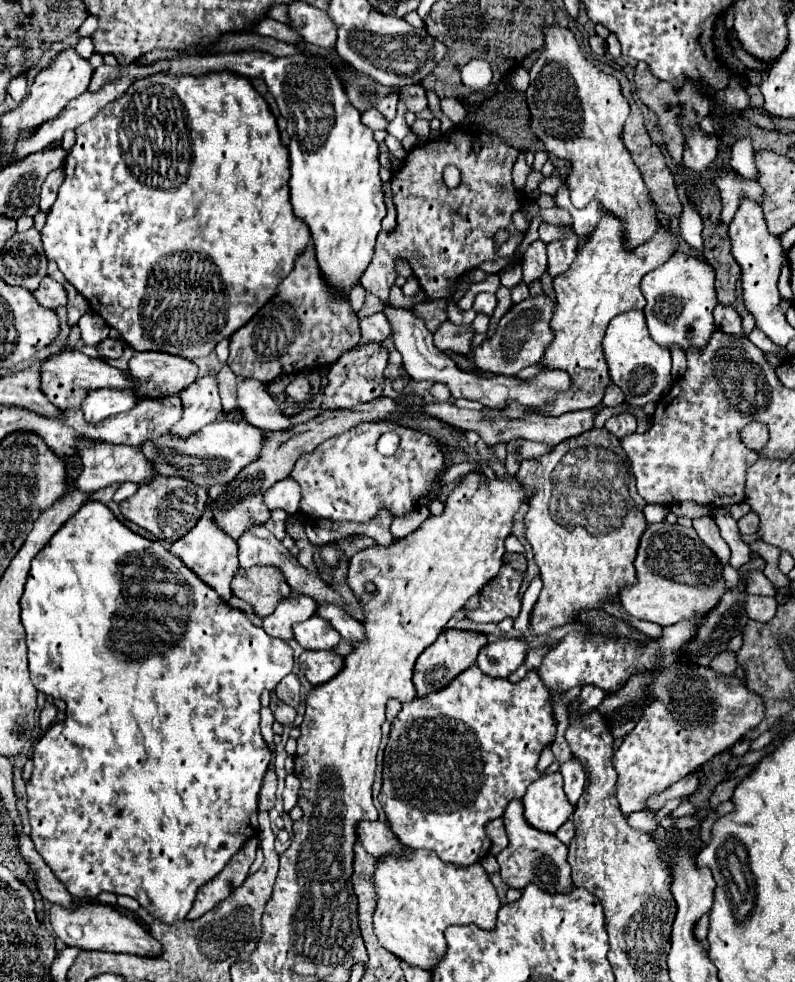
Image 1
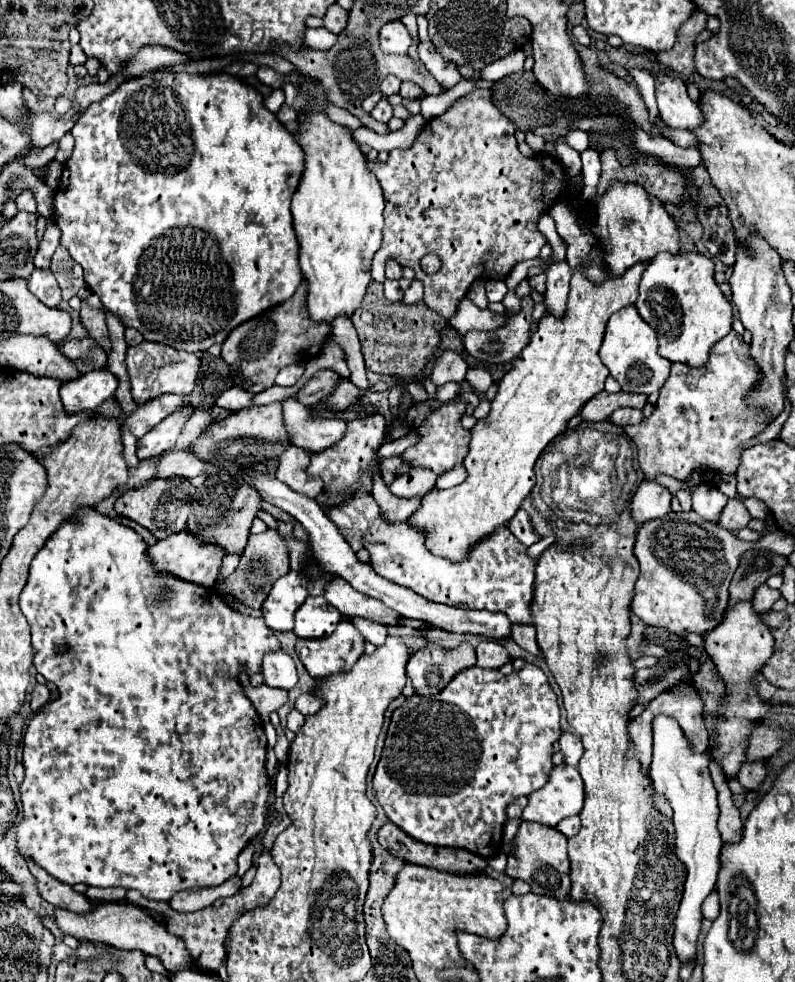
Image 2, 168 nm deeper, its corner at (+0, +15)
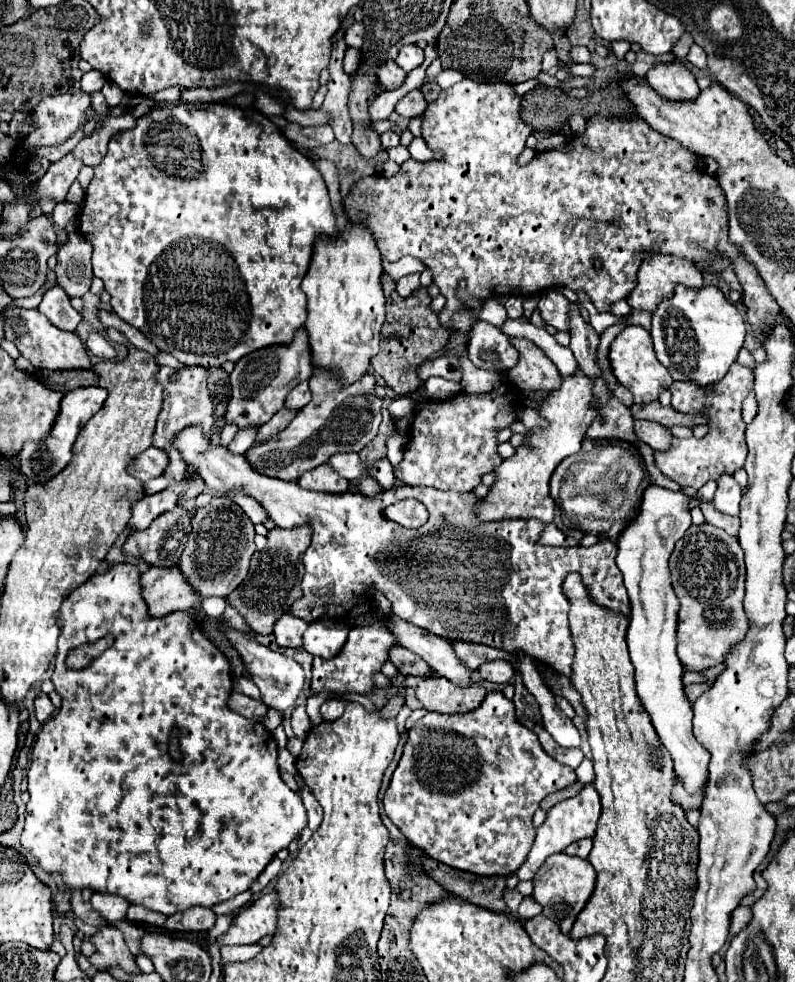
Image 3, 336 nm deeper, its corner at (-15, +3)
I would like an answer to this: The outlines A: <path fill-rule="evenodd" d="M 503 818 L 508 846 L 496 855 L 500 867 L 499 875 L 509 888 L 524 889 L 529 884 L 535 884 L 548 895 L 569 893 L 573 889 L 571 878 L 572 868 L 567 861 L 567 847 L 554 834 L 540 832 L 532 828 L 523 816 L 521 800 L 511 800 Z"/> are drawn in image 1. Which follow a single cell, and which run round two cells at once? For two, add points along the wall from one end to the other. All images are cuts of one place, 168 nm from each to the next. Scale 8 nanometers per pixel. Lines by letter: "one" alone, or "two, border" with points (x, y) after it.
A: one

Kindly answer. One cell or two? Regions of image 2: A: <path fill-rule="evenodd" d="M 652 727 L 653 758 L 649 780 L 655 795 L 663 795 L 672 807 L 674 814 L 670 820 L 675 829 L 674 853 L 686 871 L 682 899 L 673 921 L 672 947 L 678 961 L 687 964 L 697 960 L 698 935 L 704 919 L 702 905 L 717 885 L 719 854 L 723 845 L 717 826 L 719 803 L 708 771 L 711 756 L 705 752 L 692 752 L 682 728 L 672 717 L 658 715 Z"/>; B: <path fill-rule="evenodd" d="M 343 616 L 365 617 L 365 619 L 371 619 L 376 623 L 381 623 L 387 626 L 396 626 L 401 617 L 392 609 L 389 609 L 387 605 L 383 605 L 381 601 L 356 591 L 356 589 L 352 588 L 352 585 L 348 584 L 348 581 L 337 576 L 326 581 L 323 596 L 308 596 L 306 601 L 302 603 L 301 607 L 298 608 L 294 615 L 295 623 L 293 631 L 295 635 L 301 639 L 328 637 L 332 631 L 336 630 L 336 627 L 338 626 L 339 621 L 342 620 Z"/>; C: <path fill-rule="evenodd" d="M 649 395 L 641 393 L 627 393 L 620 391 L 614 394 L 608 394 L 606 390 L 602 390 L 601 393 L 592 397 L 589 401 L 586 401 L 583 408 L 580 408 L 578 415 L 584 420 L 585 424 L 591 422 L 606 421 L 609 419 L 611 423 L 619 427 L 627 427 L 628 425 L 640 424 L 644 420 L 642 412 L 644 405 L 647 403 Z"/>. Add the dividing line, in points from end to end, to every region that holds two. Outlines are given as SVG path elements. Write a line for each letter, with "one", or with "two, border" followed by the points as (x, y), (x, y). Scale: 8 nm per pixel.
A: one
B: two, border (323, 595), (333, 606), (343, 615)
C: two, border (641, 410), (628, 406), (619, 407), (609, 418)

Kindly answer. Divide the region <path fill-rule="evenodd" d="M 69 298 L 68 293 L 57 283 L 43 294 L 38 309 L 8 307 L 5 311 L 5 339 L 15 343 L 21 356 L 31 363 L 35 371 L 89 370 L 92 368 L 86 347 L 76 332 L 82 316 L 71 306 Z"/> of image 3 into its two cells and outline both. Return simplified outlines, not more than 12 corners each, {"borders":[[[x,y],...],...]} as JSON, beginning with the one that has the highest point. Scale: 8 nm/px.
{"borders":[[[57,283],[38,311],[57,329],[76,332],[82,316]],[[38,309],[5,311],[4,337],[35,369],[89,370],[77,332]]]}

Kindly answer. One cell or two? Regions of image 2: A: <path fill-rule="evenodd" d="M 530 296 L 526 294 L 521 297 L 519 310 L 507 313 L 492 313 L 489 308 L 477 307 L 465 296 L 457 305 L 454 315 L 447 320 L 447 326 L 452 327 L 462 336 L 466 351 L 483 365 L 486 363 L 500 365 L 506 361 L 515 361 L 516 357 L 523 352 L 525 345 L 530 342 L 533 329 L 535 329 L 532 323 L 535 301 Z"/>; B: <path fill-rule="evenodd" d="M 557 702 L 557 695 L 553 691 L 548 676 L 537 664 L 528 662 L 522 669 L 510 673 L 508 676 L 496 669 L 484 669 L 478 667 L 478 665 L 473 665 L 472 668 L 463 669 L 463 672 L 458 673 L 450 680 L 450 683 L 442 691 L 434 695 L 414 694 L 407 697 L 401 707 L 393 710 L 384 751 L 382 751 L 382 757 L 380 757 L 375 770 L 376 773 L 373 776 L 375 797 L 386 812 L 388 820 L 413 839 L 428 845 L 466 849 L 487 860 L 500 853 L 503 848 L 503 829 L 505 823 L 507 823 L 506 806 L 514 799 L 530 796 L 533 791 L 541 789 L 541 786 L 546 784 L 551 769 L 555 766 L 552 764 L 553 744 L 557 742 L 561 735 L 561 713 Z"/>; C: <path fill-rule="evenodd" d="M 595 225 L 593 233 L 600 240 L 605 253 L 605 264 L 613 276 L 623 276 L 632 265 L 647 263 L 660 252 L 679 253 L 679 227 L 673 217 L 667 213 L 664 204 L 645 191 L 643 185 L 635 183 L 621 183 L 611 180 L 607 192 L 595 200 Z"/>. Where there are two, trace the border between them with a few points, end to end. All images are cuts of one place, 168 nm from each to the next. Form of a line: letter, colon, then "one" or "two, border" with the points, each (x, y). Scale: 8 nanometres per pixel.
A: two, border (506, 313), (506, 320), (498, 328), (492, 330), (470, 330), (462, 336)
B: one
C: one

